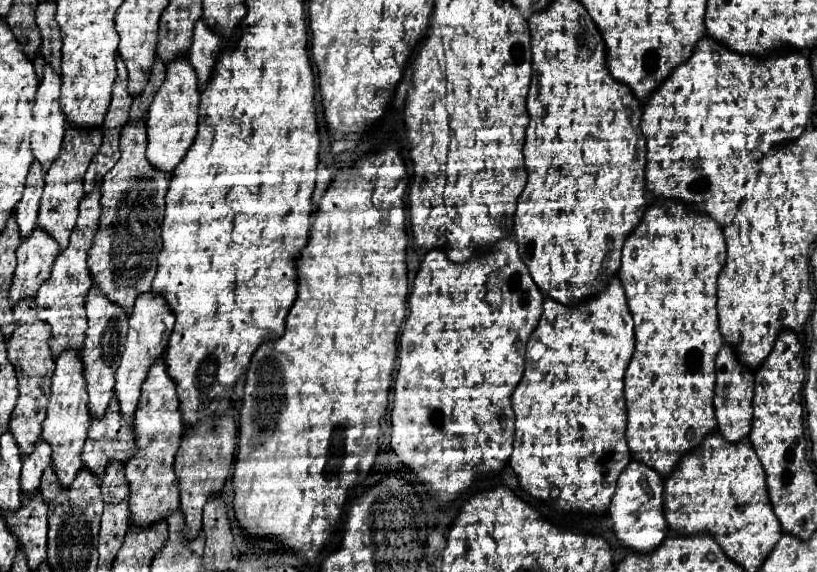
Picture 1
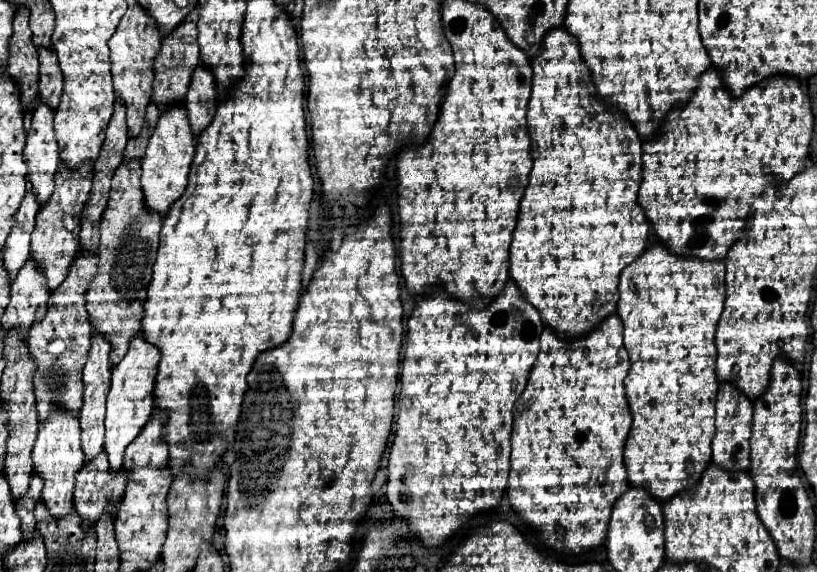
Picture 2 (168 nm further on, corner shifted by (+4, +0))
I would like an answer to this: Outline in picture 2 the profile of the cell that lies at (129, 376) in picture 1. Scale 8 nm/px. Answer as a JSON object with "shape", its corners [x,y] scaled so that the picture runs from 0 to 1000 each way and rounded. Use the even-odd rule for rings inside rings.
{"shape":[[[174,584],[164,587],[159,598],[157,619],[149,626],[149,633],[137,647],[137,675],[132,689],[132,717],[130,717],[130,766],[127,766],[127,787],[132,794],[135,825],[144,825],[149,818],[149,801],[154,780],[174,755],[181,731],[188,717],[188,668],[193,650],[193,629],[196,615],[191,605],[184,605]]]}

